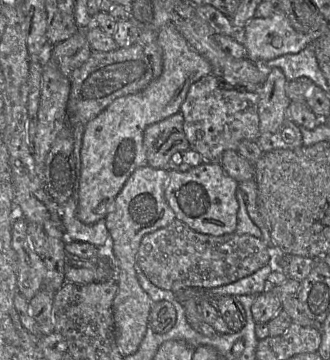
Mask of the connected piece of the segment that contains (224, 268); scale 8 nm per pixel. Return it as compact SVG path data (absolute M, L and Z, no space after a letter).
M177 218L166 227L146 234L141 240L136 255L137 268L154 285L174 292L188 287L215 288L234 283L268 265L272 258L273 250L262 238L235 232L220 236L203 234L191 229Z

